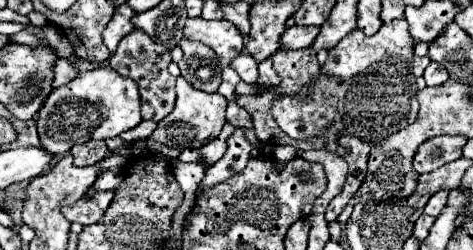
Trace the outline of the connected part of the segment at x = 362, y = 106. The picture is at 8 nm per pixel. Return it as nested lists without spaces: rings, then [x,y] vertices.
[[[404,18],[382,24],[374,36],[366,36],[362,30],[352,30],[338,42],[336,48],[328,52],[326,102],[314,100],[314,104],[300,108],[300,118],[290,118],[294,120],[292,124],[278,124],[294,140],[314,140],[316,136],[326,136],[324,150],[346,158],[350,166],[348,180],[342,192],[332,198],[326,208],[328,222],[338,218],[348,200],[364,182],[370,148],[416,120],[418,88],[416,78],[412,76],[412,56],[414,40]]]

